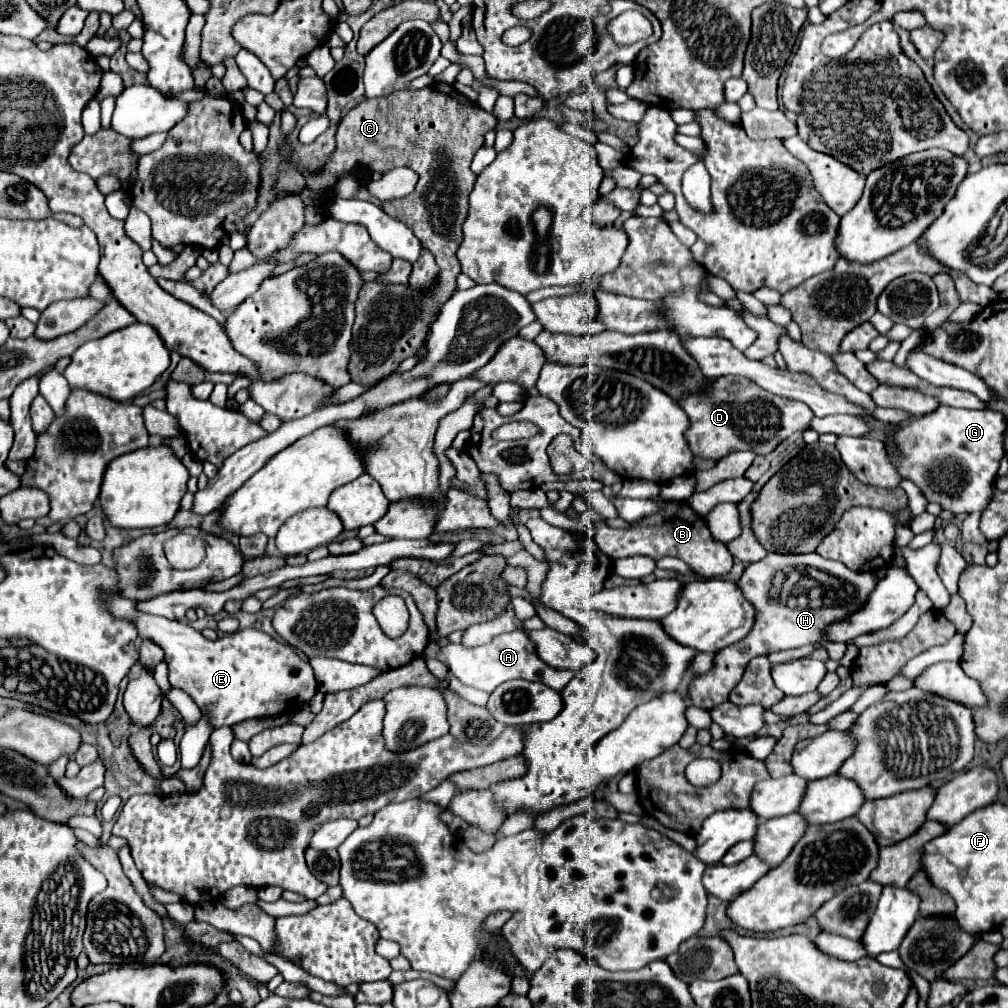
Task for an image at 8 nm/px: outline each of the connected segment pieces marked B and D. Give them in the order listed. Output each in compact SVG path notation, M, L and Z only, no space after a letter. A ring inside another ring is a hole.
M660 496L654 498L660 504L660 510L652 516L646 516L638 522L634 522L630 528L608 528L598 526L594 540L598 548L610 556L612 560L628 558L628 556L650 556L650 558L662 558L662 556L674 556L686 562L696 574L706 578L720 578L730 572L734 566L734 558L728 552L728 546L724 542L718 542L712 538L706 520L698 516L688 502L676 502L676 500L664 500Z
M722 376L712 382L712 394L692 396L678 402L690 418L686 442L695 456L724 458L734 450L756 450L760 456L772 452L788 436L810 426L814 412L796 400L788 400L752 384L744 376Z

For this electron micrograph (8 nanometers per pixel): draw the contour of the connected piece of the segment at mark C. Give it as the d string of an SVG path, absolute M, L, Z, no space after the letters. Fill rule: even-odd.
M432 84L432 86L416 90L416 92L404 90L404 92L398 92L396 98L398 98L396 102L386 102L386 98L378 98L378 100L366 98L358 106L354 106L342 118L342 122L338 126L338 134L336 134L338 148L332 154L332 160L326 164L326 170L322 174L310 176L306 190L304 190L306 194L300 194L300 198L306 206L318 206L318 202L324 198L326 190L334 186L338 174L352 170L352 166L356 166L356 164L364 164L370 170L376 170L380 174L384 174L392 168L398 168L398 166L412 168L418 174L418 182L416 182L416 188L412 194L398 198L398 200L384 202L382 208L390 218L400 220L408 228L412 228L416 238L420 238L422 246L432 250L440 272L438 272L434 284L426 290L414 290L408 284L406 286L404 284L382 286L380 282L366 282L362 286L360 296L356 300L356 324L352 328L352 340L350 340L352 358L348 364L348 372L352 376L352 382L356 382L356 384L372 384L372 382L376 382L376 378L384 378L384 374L392 374L402 360L416 354L426 340L430 324L438 318L440 308L454 294L456 278L462 272L460 262L456 258L456 250L462 242L462 224L468 216L468 196L470 196L474 180L476 180L474 172L470 170L470 162L474 158L474 152L484 144L484 132L496 128L496 118L492 114L484 112L476 102L464 98L450 84Z

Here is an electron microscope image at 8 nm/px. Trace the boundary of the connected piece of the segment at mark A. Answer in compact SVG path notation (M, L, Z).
M524 628L512 630L508 634L500 634L490 644L478 646L476 650L464 650L464 646L460 646L460 644L446 644L444 648L438 648L436 642L430 642L428 648L424 650L424 654L426 654L426 658L438 658L440 662L448 664L450 672L462 684L484 690L488 694L494 692L502 682L516 680L516 678L538 680L538 682L544 682L546 686L560 692L570 682L570 678L574 676L574 672L570 672L570 670L556 670L556 668L550 668L544 660L540 660L540 656L536 654L536 646L528 638Z

